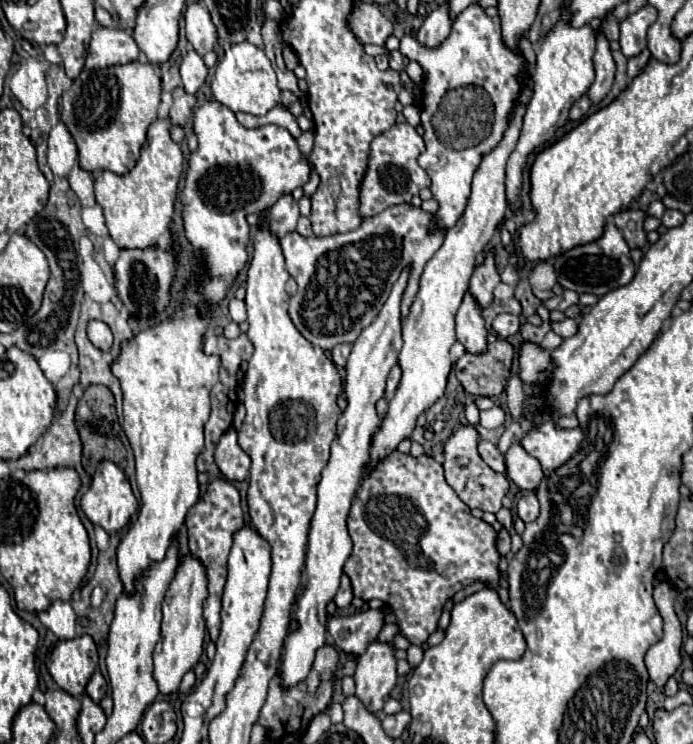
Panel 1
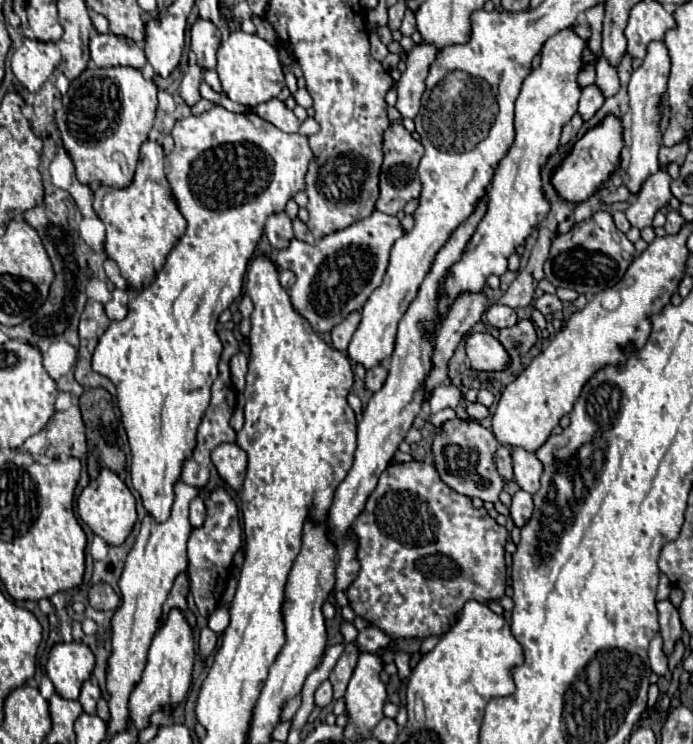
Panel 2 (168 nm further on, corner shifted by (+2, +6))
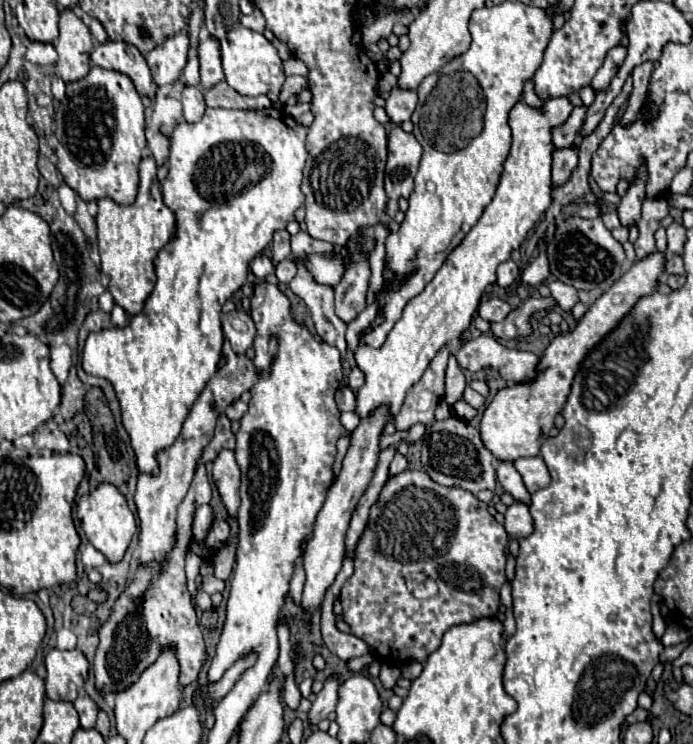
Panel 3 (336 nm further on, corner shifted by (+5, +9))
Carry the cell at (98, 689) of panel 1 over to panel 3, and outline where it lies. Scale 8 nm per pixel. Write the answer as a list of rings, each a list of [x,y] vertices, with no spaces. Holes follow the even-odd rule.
[[[81,693],[77,699],[75,699],[75,709],[81,717],[81,725],[83,727],[95,727],[95,719],[97,719],[97,703],[87,695],[87,693]]]

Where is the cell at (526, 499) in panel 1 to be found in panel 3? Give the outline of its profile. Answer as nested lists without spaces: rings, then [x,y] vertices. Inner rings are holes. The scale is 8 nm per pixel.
[[[515,501],[513,505],[507,507],[505,529],[507,529],[509,537],[515,537],[515,539],[523,539],[523,537],[531,535],[531,531],[533,531],[533,519],[531,519],[529,507],[525,503]]]

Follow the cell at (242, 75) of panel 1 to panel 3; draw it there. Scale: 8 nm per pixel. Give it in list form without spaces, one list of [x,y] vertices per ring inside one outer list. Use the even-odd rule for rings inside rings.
[[[241,25],[227,31],[227,35],[219,41],[221,43],[221,57],[223,57],[223,71],[225,81],[231,89],[235,89],[239,95],[255,97],[263,93],[279,93],[281,85],[285,81],[283,63],[277,55],[277,49],[261,35],[251,29],[245,29]]]

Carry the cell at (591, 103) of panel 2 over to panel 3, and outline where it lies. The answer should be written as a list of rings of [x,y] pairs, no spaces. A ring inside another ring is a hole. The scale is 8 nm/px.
[[[585,105],[575,107],[573,113],[569,115],[569,119],[553,131],[555,147],[569,147],[571,143],[577,143],[579,141],[579,137],[581,137],[579,133],[581,133],[581,127],[585,123],[587,111],[589,111],[589,107],[585,107]]]

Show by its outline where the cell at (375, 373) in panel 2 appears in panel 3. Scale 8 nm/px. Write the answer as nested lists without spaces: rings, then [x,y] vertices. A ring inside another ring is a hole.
[[[355,367],[355,369],[349,373],[349,377],[347,377],[347,385],[351,387],[351,391],[357,391],[357,389],[361,389],[363,383],[365,383],[365,375],[363,375],[363,371],[361,371],[359,367]]]

